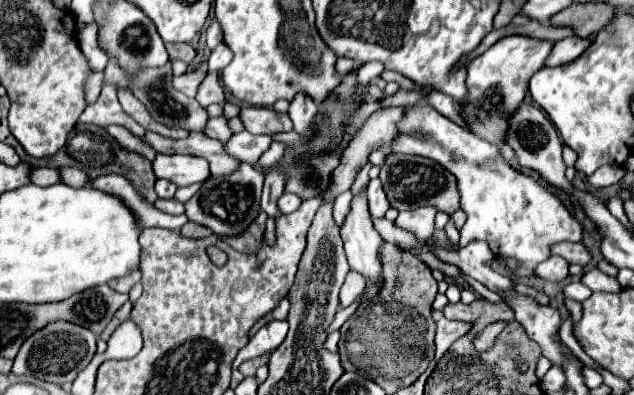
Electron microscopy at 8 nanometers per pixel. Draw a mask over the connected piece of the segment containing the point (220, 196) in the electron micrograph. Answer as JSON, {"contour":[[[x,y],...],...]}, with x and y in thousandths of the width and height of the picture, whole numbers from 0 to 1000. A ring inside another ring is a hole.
{"contour":[[[382,410],[375,420],[375,430],[360,446],[350,446],[341,456],[338,456],[338,446],[331,446],[328,456],[322,456],[315,481],[290,516],[290,527],[293,527],[290,542],[303,562],[328,572],[341,597],[379,592],[391,577],[391,567],[410,537],[413,466],[416,466],[416,446],[407,430],[401,430],[401,420]]]}

